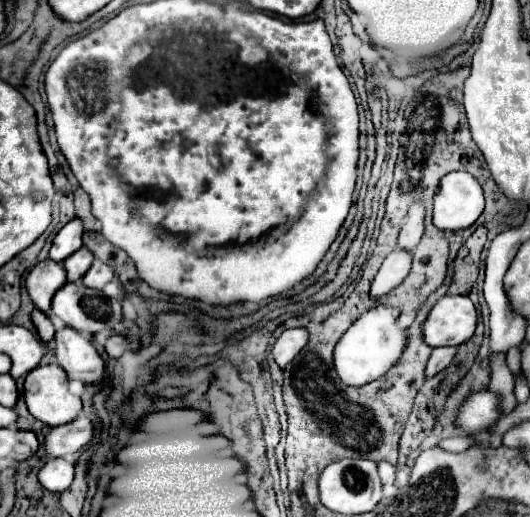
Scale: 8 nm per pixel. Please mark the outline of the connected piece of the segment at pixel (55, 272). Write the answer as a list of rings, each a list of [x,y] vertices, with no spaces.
[[[43,260],[43,262],[37,262],[35,268],[29,272],[29,276],[25,280],[25,288],[27,288],[35,308],[41,310],[43,314],[49,314],[51,300],[53,300],[55,292],[65,286],[65,282],[67,282],[67,278],[65,278],[63,264]]]

